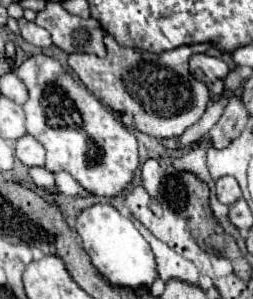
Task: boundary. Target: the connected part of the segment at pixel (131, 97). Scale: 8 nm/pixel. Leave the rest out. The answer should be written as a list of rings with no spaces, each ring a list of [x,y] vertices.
[[[104,35],[104,45],[108,49],[106,57],[74,53],[68,57],[68,65],[76,71],[80,81],[110,109],[118,113],[130,113],[136,121],[136,127],[156,139],[180,137],[190,125],[194,125],[208,101],[208,87],[202,85],[196,89],[196,79],[188,71],[188,59],[194,53],[202,53],[208,45],[188,45],[160,55],[120,47],[112,35]]]

